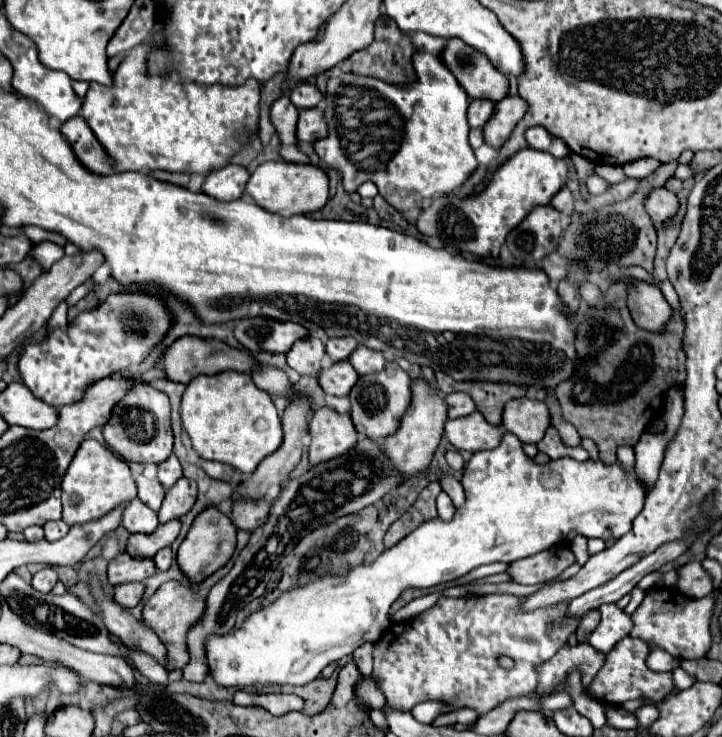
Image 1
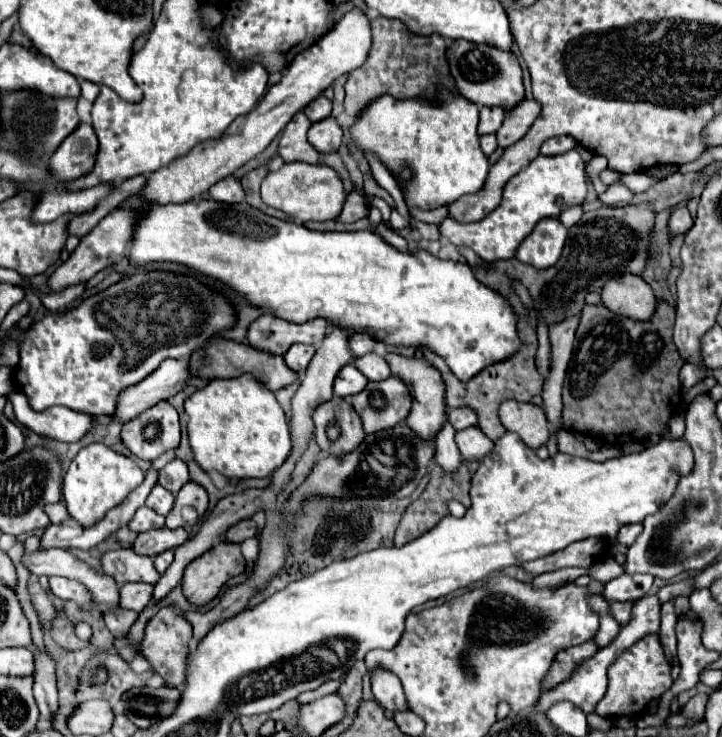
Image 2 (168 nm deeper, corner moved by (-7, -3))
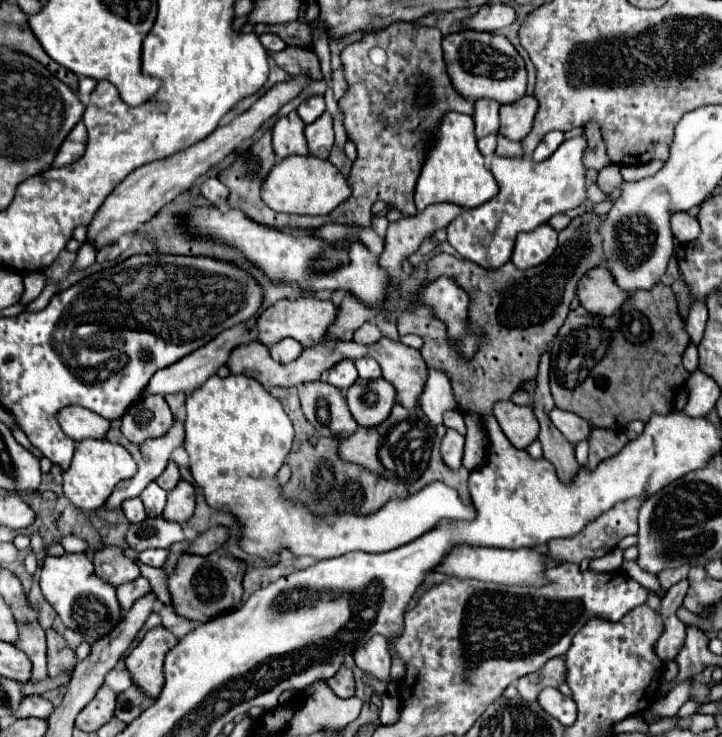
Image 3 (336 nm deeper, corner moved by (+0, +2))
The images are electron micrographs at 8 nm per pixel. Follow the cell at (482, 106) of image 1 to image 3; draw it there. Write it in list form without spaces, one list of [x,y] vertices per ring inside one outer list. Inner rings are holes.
[[[481,98],[481,100],[475,102],[473,120],[475,120],[477,138],[499,132],[499,108],[501,108],[501,104],[495,102],[495,100]]]

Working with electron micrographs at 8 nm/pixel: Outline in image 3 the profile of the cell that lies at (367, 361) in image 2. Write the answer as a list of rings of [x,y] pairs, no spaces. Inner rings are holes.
[[[369,356],[355,360],[355,366],[359,370],[359,378],[363,378],[363,380],[377,380],[377,378],[381,378],[379,364],[373,358],[369,358]]]

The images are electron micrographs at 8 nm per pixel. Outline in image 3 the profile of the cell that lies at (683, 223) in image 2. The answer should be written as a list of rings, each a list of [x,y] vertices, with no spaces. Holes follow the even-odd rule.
[[[677,212],[677,214],[671,216],[671,228],[673,228],[673,234],[679,240],[679,244],[693,242],[701,234],[697,218],[693,218],[693,216],[685,214],[685,212]]]

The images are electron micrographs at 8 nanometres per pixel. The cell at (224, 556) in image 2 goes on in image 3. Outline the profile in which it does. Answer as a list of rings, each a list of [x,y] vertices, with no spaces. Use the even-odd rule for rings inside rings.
[[[183,554],[167,578],[167,588],[171,594],[173,608],[179,616],[191,622],[207,622],[241,602],[243,594],[243,574],[247,566],[235,558],[219,558],[219,556],[191,556]]]

